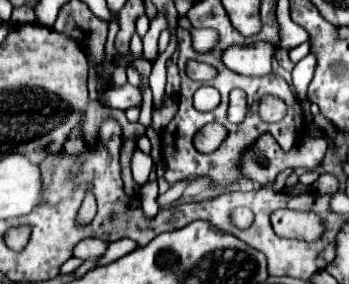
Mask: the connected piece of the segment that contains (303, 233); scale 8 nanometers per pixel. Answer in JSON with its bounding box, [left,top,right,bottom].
[270,209,325,241]

